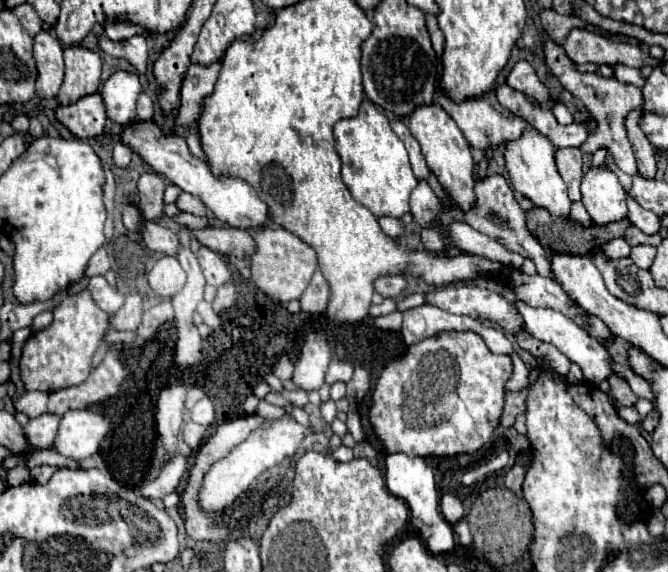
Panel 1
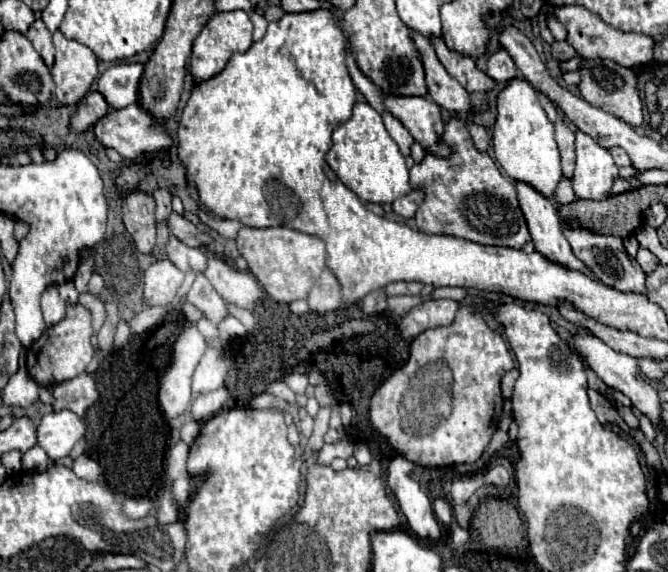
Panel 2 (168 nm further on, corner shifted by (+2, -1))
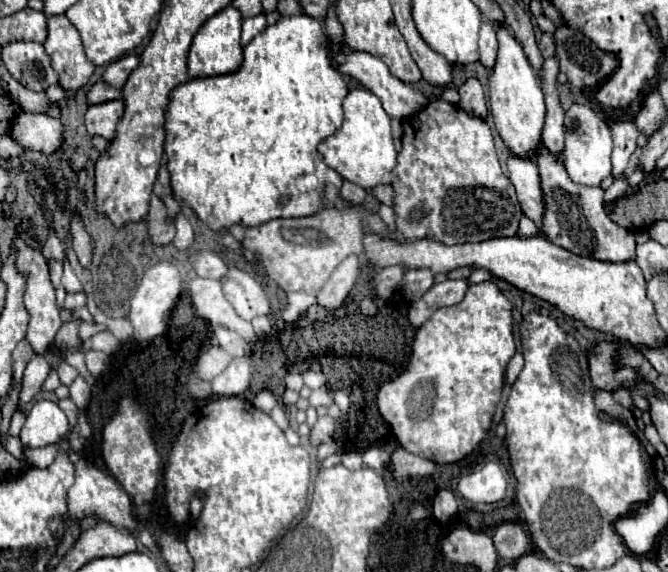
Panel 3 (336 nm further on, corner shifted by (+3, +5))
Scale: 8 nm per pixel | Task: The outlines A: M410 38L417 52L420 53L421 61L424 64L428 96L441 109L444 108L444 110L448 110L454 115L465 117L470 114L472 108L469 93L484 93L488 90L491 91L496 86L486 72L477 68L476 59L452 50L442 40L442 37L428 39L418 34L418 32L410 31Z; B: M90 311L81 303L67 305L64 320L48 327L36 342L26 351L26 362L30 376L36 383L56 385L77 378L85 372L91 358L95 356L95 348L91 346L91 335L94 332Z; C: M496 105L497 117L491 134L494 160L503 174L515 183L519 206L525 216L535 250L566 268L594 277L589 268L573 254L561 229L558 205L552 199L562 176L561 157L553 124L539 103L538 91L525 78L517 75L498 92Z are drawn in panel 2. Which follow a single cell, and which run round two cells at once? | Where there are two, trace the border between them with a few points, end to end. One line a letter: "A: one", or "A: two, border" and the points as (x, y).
A: two, border (430, 39), (438, 60), (468, 93)
B: one
C: two, border (514, 181), (520, 180), (529, 183), (544, 195), (551, 197)

